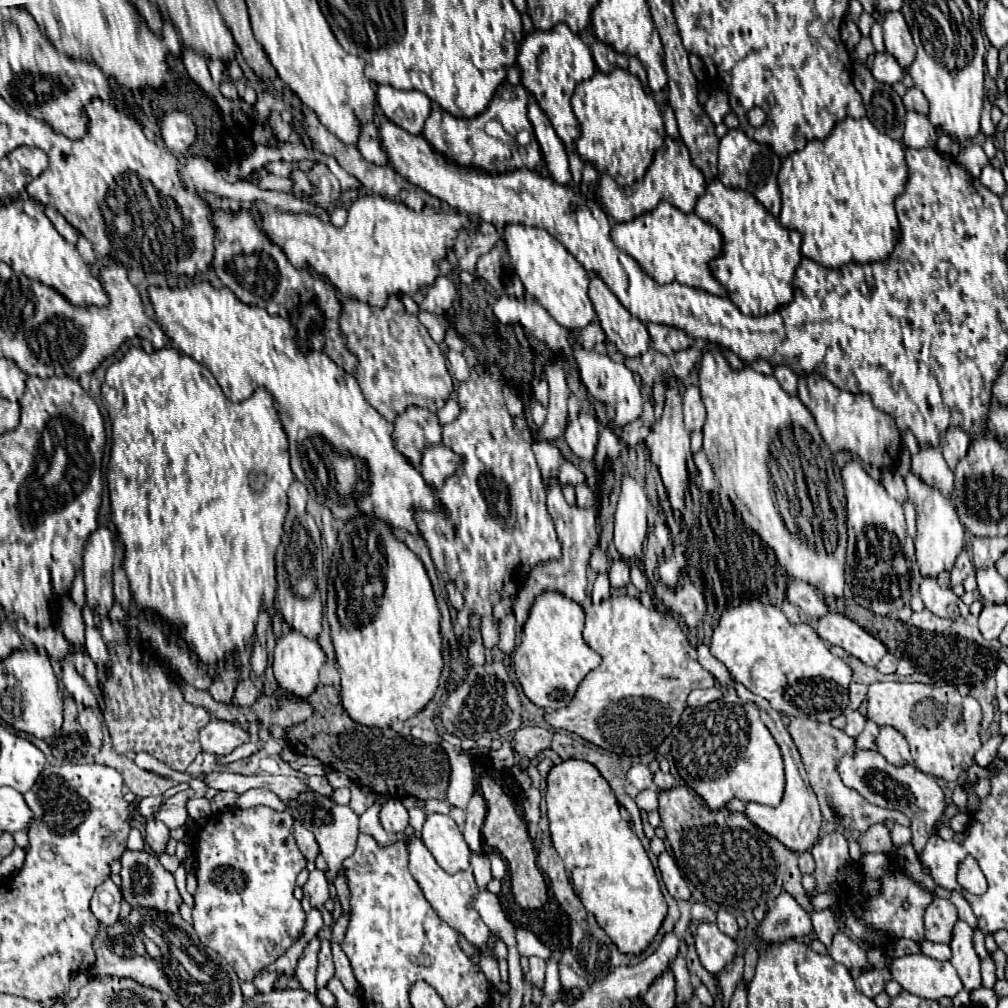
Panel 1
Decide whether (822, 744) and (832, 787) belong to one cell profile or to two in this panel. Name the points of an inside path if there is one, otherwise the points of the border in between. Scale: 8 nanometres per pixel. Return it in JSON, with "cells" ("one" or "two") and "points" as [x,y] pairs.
{"cells":"one","points":[[833,786]]}

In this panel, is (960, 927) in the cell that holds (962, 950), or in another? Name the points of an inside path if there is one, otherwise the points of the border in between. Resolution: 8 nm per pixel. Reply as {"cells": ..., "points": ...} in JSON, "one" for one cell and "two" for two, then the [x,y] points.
{"cells":"one","points":[[964,948]]}

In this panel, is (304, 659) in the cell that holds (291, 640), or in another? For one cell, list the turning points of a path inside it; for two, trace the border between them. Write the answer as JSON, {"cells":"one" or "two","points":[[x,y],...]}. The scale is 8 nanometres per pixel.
{"cells":"one","points":[[297,651]]}

